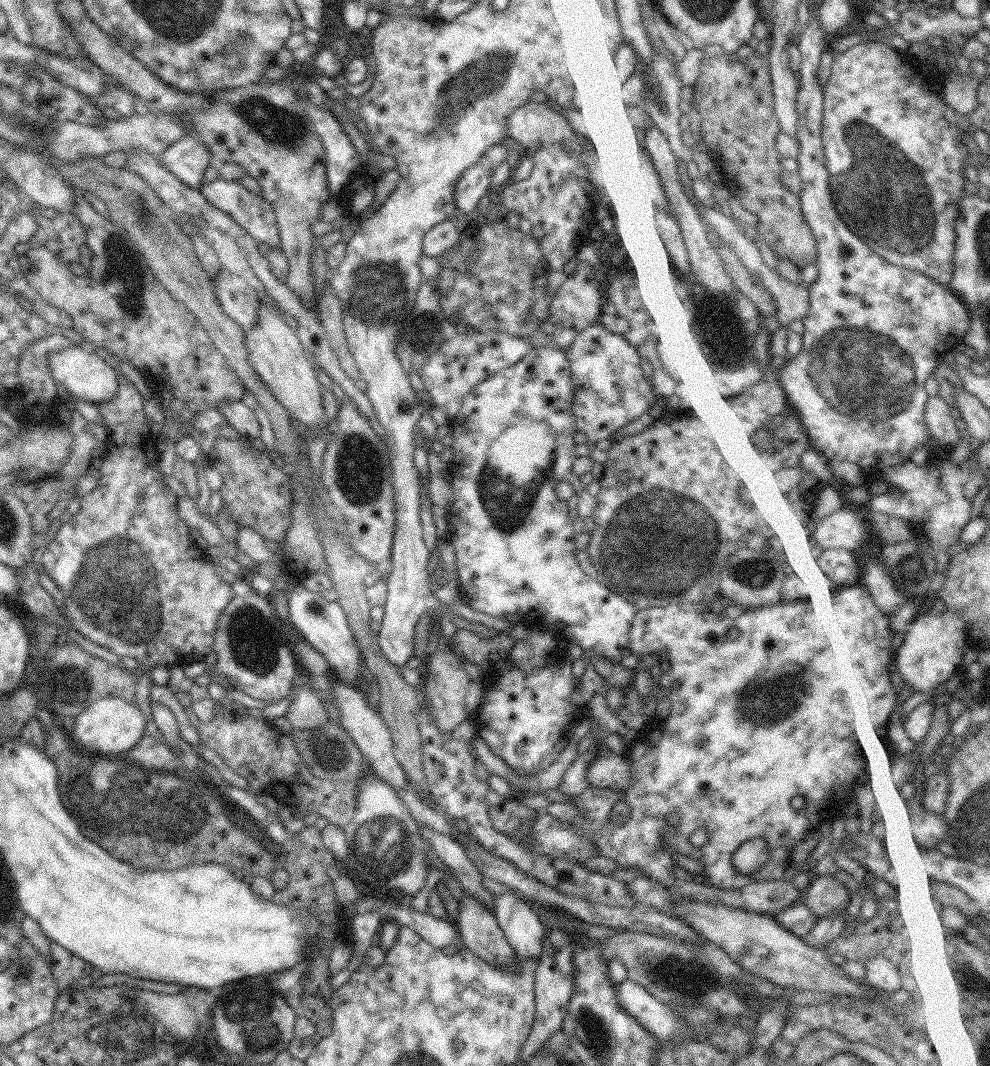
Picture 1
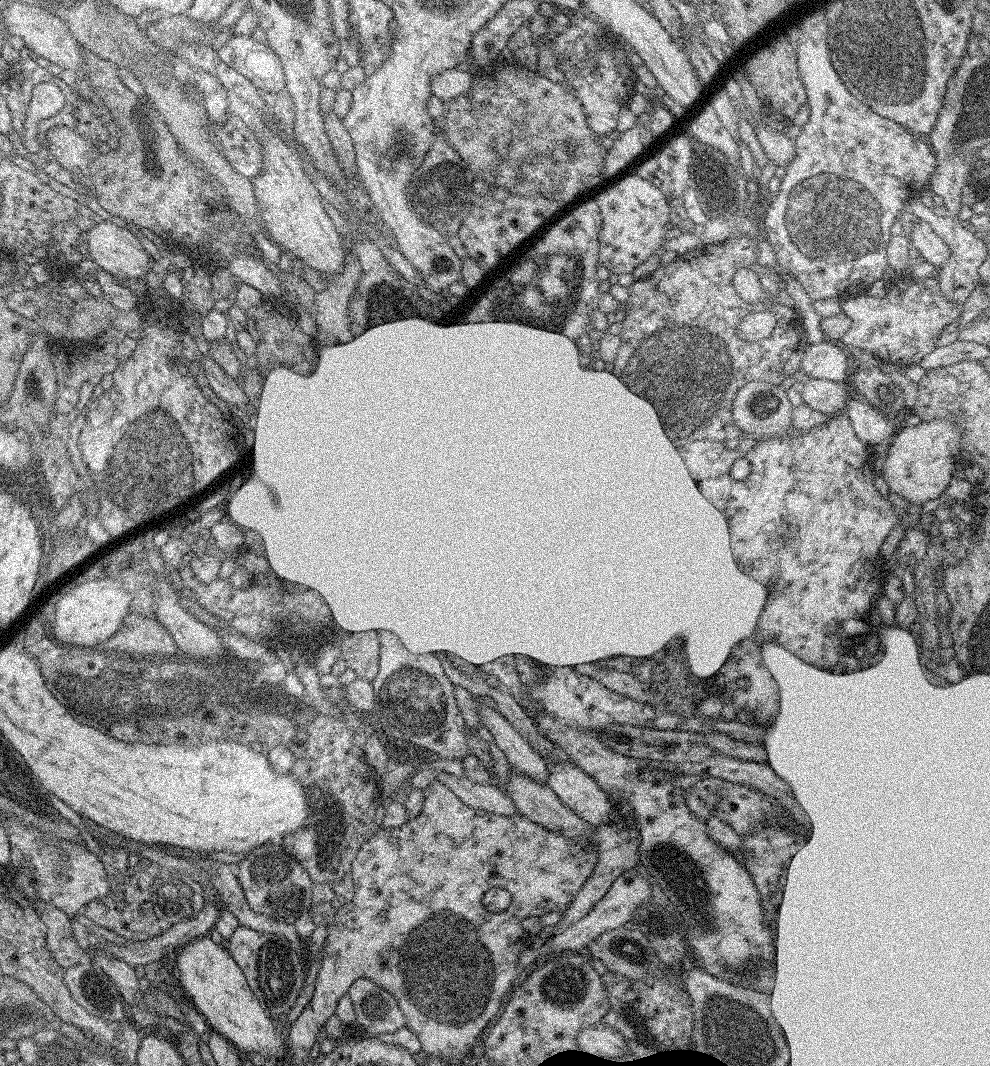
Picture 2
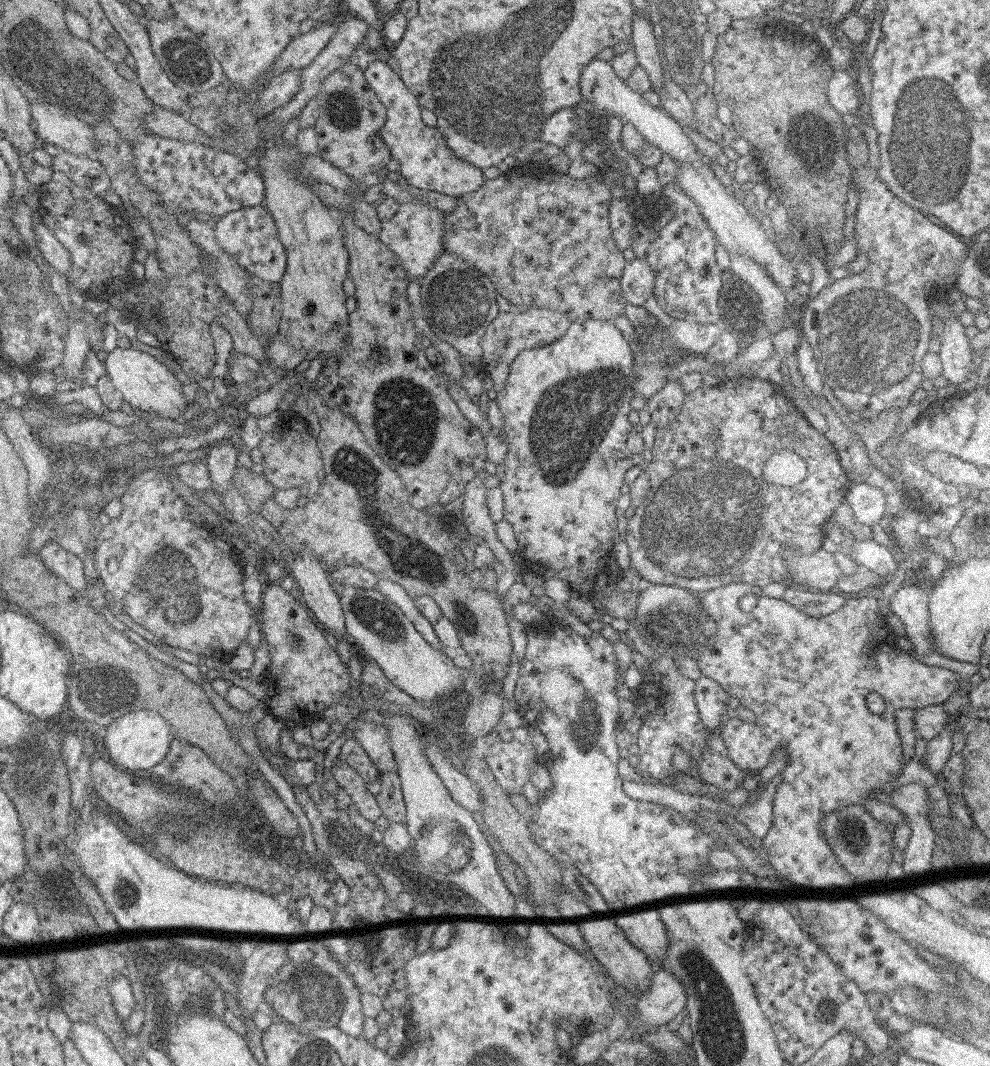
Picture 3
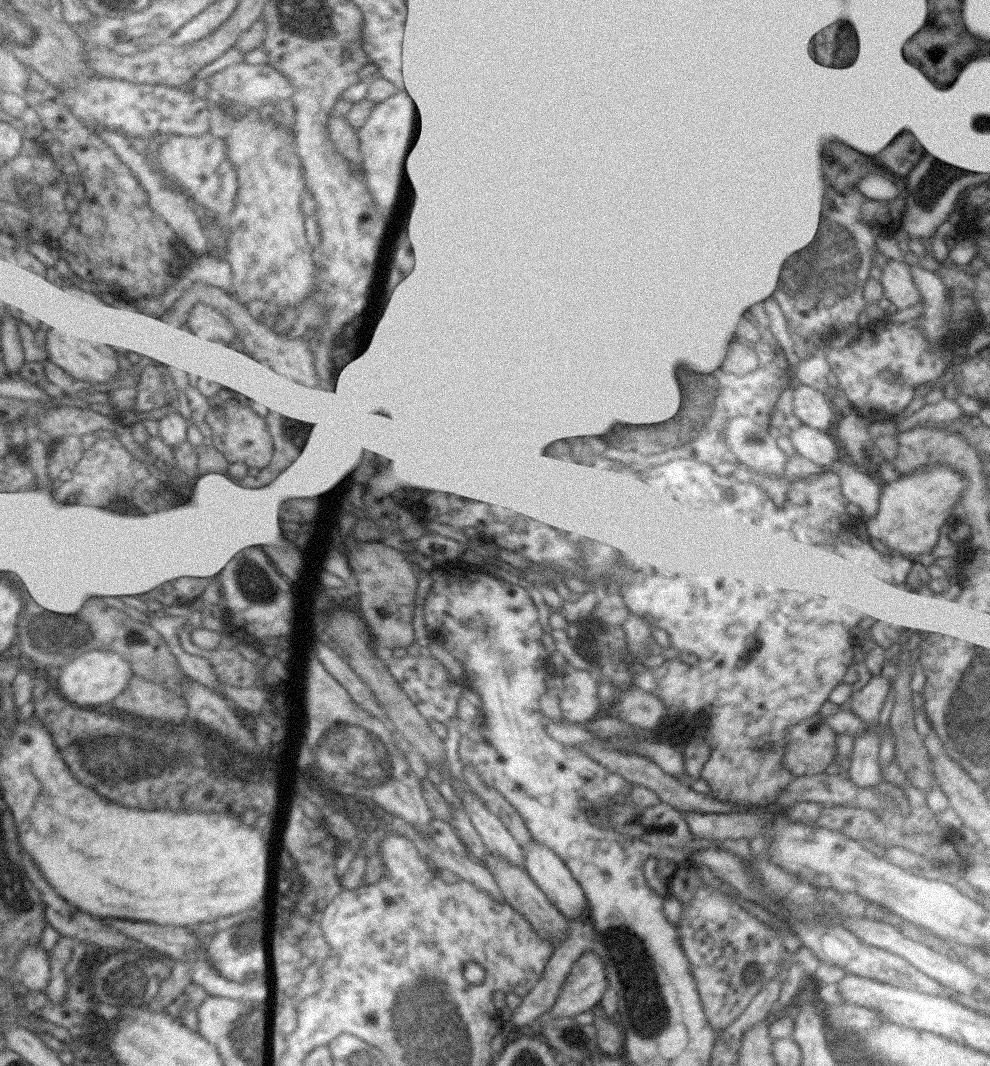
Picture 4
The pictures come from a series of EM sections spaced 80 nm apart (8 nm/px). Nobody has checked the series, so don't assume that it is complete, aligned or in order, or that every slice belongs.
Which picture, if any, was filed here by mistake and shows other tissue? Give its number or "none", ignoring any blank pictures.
none

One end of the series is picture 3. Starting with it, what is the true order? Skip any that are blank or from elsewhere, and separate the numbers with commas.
3, 4, 2, 1

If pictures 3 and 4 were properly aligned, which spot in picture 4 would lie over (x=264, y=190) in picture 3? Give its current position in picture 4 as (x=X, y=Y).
(x=204, y=110)

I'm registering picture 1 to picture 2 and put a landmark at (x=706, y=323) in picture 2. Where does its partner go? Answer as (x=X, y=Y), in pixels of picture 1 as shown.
(x=692, y=488)

